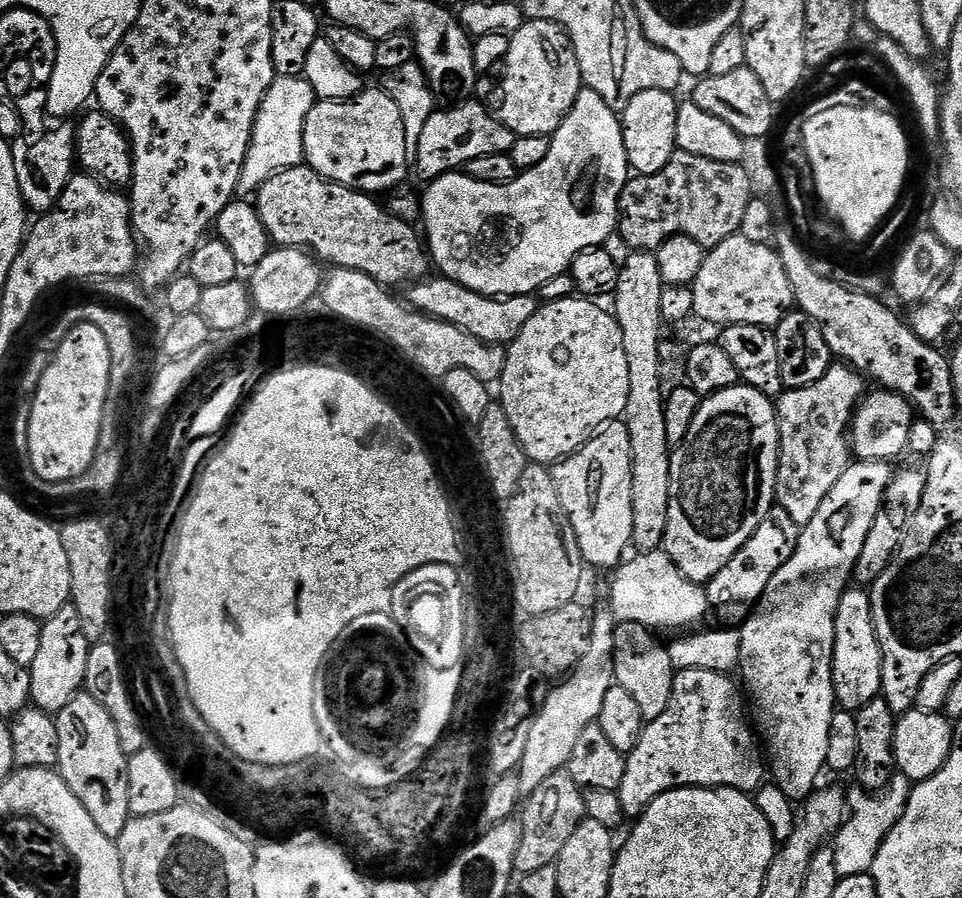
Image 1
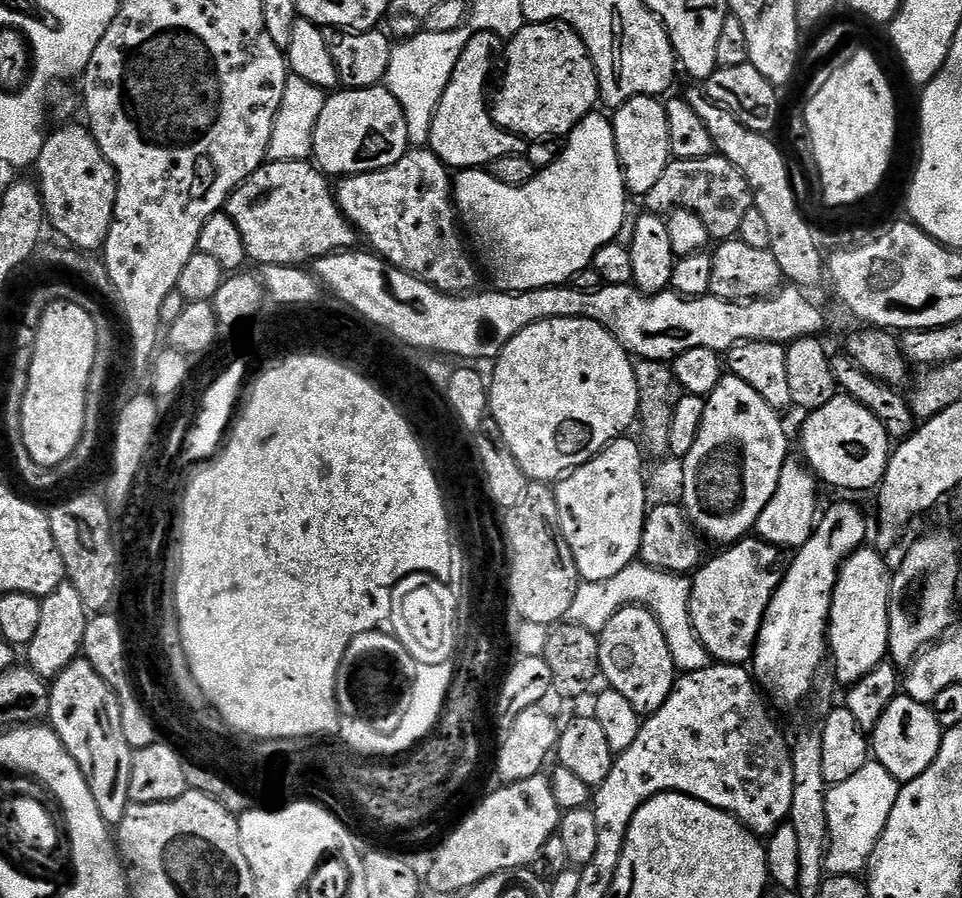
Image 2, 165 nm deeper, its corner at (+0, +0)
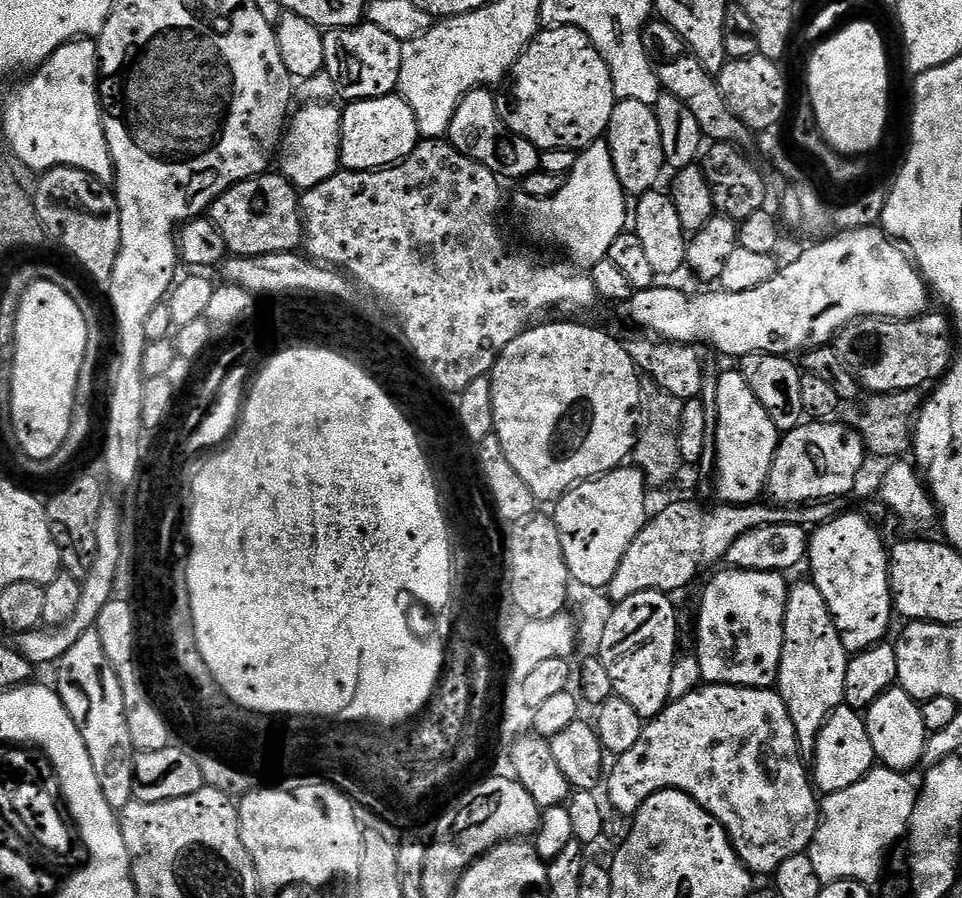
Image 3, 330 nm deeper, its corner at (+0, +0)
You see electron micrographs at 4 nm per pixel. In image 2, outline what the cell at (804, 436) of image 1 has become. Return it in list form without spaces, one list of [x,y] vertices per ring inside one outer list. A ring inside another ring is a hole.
[[[789,458],[782,466],[782,474],[778,474],[778,490],[774,490],[774,498],[766,502],[766,510],[758,514],[754,532],[759,539],[772,544],[781,550],[799,550],[815,530],[818,523],[818,511],[820,496],[816,493],[818,481],[812,475],[811,468],[800,458]]]

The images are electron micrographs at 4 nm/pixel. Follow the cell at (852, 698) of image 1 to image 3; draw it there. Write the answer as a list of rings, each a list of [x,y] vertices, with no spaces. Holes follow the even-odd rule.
[[[841,511],[834,519],[825,524],[819,525],[811,533],[808,542],[808,555],[806,557],[807,567],[812,567],[812,576],[810,576],[811,583],[818,586],[818,590],[822,590],[822,598],[826,598],[826,606],[830,610],[830,614],[834,618],[834,626],[838,630],[838,634],[842,638],[842,646],[846,646],[846,650],[850,654],[855,654],[866,650],[867,648],[872,648],[875,644],[881,643],[885,639],[884,636],[888,632],[888,627],[891,626],[892,620],[894,621],[894,609],[892,607],[892,591],[890,590],[890,578],[888,577],[888,553],[889,549],[884,548],[884,540],[880,537],[880,532],[863,516],[860,512],[844,512]]]

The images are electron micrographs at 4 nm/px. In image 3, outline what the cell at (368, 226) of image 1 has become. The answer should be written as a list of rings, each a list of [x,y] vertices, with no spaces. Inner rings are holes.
[[[265,174],[232,184],[213,202],[210,219],[224,239],[224,247],[232,256],[265,256],[271,252],[291,252],[302,242],[302,225],[298,209],[298,192],[285,176]]]

